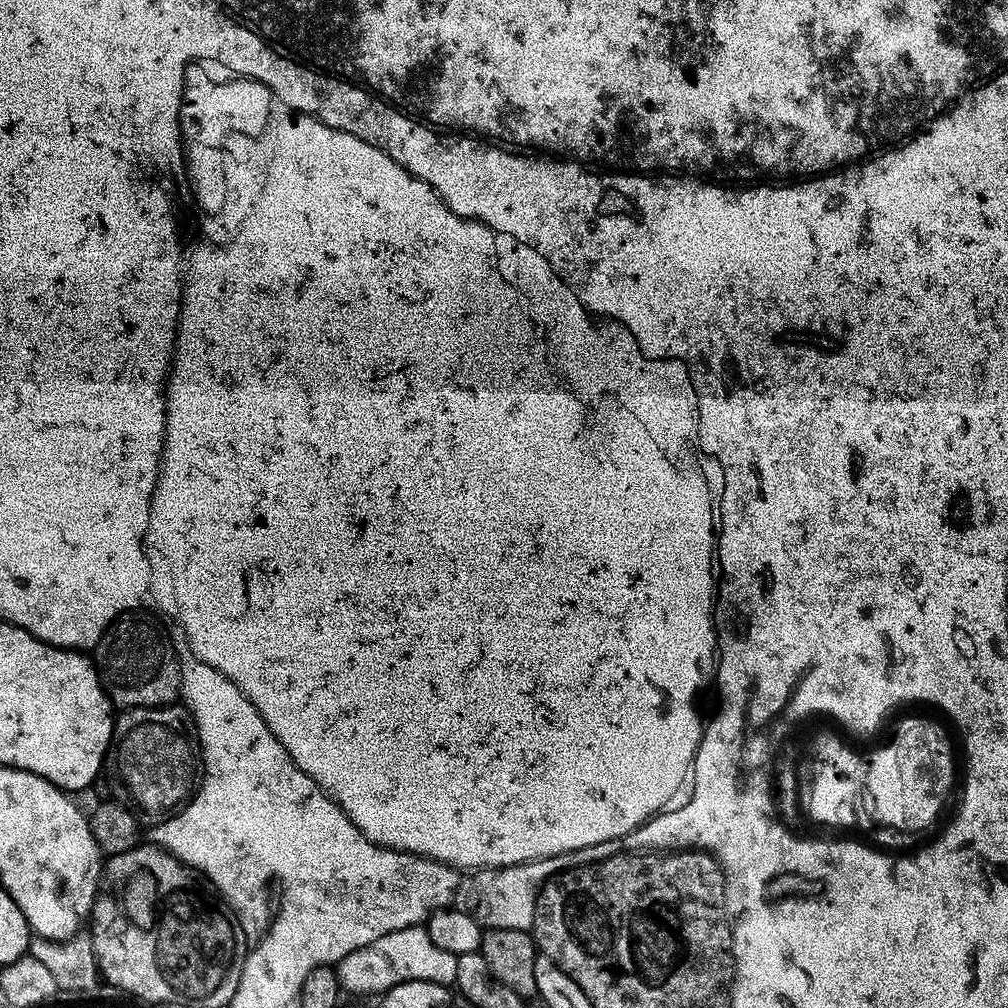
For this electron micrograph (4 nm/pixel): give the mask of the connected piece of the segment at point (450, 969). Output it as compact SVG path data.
M424 926L382 934L382 938L370 942L370 946L350 950L350 954L346 954L346 958L334 967L341 989L352 996L372 996L375 992L383 994L402 982L415 980L452 986L458 978L458 956L450 954L450 950L442 950Z

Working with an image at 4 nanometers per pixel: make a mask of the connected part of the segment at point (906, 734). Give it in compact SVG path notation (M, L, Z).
M904 716L892 728L885 744L880 744L866 760L868 783L866 795L871 811L877 821L881 820L888 828L896 832L920 832L928 828L940 816L944 803L948 800L948 791L952 788L952 779L958 776L958 764L952 761L952 744L948 736L932 720L924 716Z

